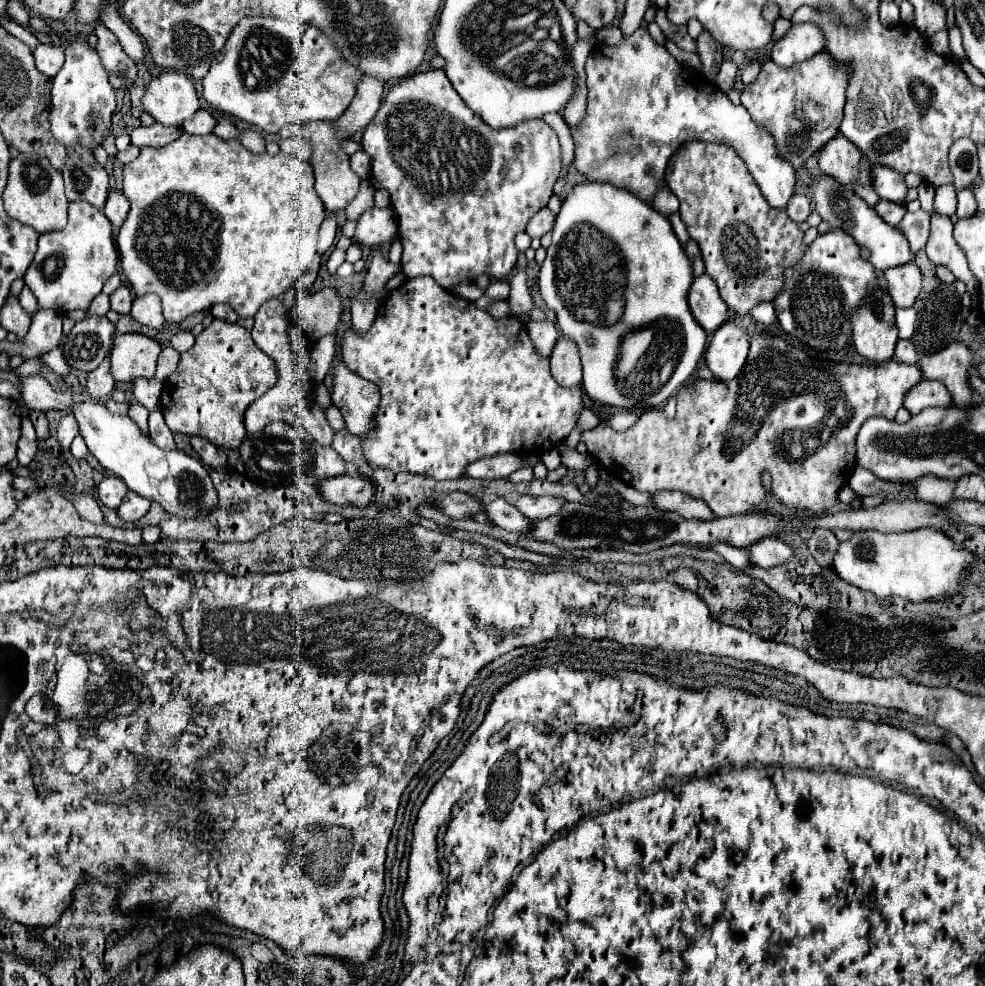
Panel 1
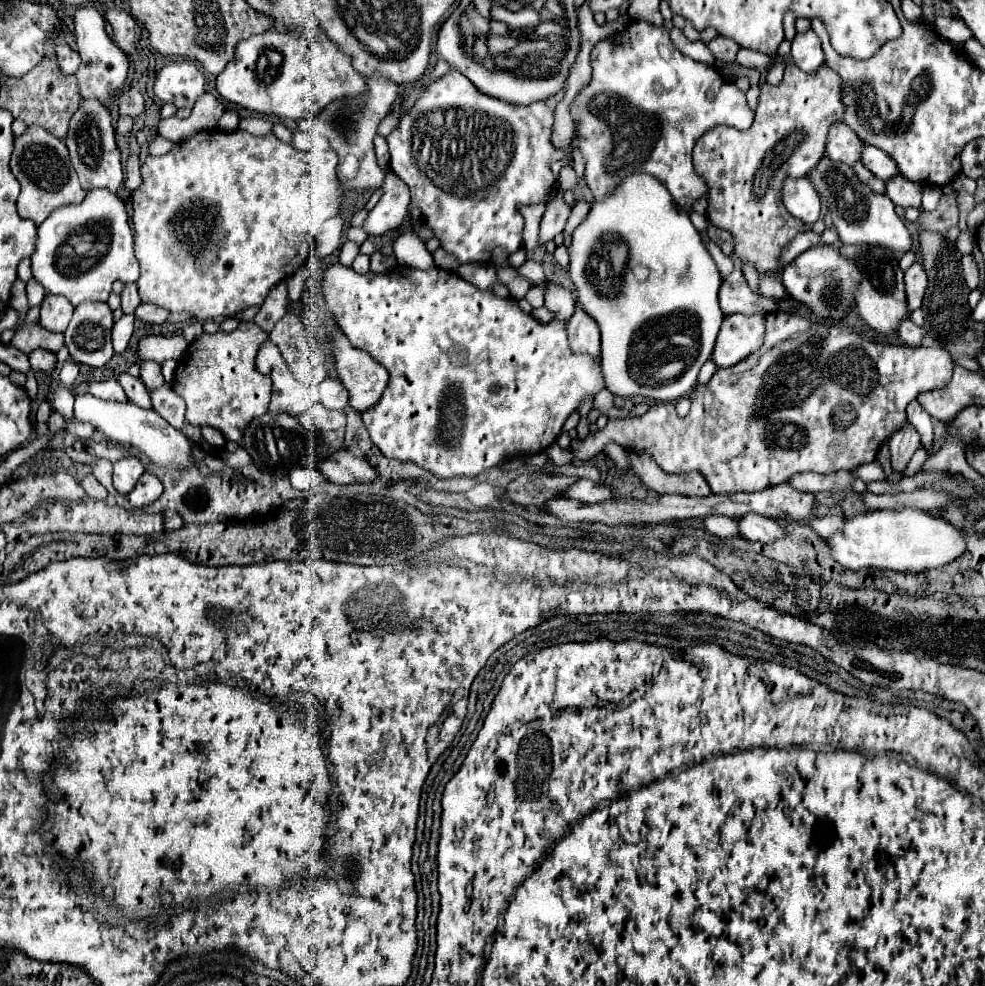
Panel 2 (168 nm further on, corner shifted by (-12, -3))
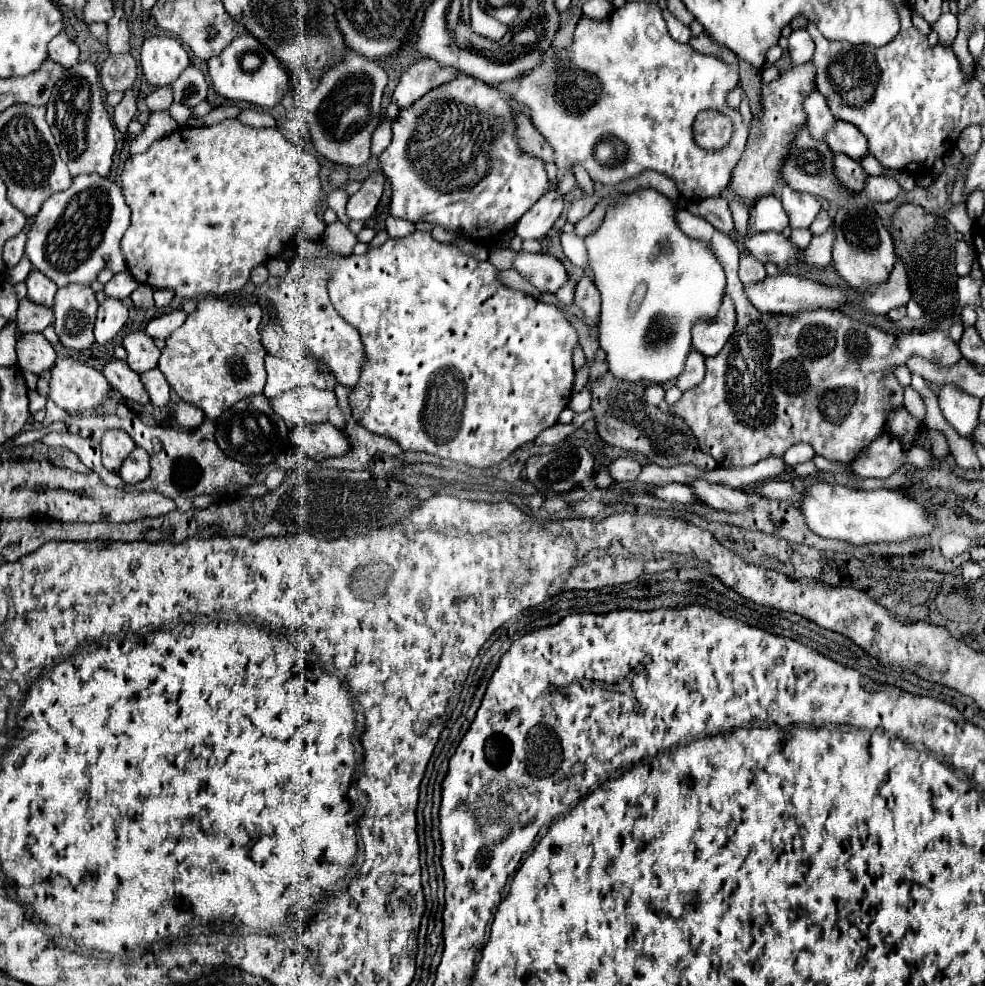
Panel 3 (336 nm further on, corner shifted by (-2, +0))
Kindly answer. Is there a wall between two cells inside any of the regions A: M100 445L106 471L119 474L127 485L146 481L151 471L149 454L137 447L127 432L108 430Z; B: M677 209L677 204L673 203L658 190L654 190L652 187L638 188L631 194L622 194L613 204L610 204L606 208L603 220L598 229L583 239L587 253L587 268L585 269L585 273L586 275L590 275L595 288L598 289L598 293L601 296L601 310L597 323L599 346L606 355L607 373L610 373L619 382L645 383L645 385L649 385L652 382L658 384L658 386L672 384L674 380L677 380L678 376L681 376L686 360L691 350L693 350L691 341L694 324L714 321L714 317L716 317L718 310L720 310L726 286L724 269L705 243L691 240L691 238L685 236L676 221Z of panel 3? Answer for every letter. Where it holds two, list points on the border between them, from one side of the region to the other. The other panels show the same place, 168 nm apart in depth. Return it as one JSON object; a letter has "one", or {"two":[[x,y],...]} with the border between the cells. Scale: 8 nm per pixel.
{"A":{"two":[[137,447],[125,458],[117,472]]},"B":"one"}

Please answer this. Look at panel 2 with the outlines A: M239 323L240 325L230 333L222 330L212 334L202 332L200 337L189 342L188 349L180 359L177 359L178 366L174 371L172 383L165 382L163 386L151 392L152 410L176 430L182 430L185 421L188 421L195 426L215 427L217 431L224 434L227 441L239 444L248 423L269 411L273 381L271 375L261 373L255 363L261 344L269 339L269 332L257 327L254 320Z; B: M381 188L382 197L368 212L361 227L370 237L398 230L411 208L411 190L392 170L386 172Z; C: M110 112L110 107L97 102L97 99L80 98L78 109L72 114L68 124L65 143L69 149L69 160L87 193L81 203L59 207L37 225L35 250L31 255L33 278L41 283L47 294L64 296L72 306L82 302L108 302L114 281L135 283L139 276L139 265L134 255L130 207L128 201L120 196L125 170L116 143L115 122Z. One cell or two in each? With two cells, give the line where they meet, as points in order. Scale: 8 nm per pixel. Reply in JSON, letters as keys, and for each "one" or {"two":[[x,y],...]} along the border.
{"A":{"two":[[171,383],[172,388],[183,399],[185,420]]},"B":"one","C":{"two":[[87,192],[96,187],[104,187],[119,193]]}}

